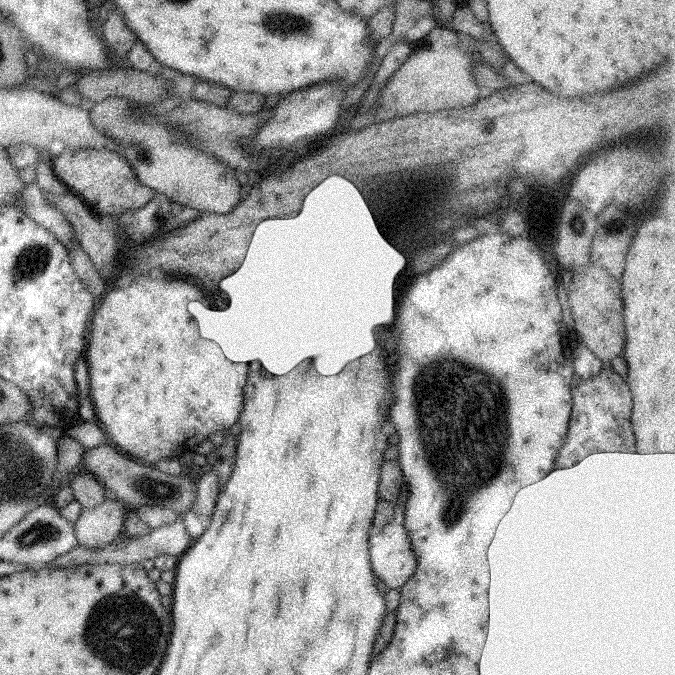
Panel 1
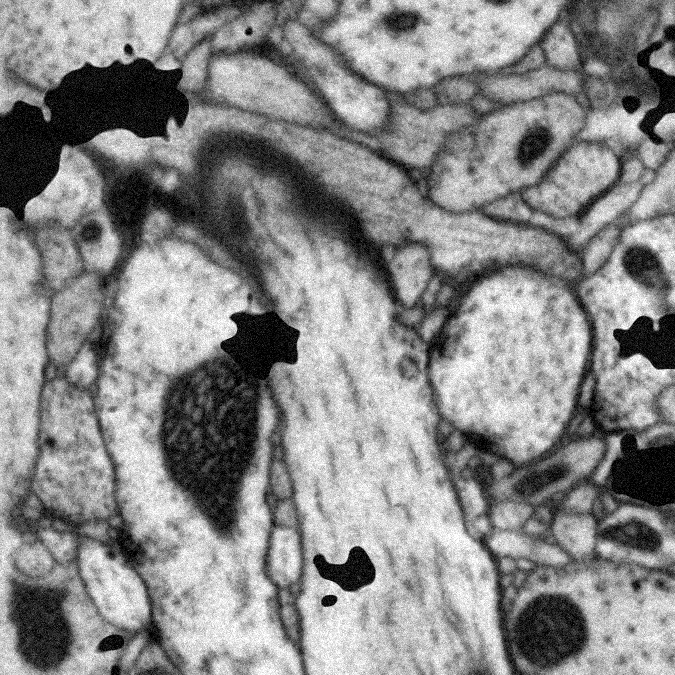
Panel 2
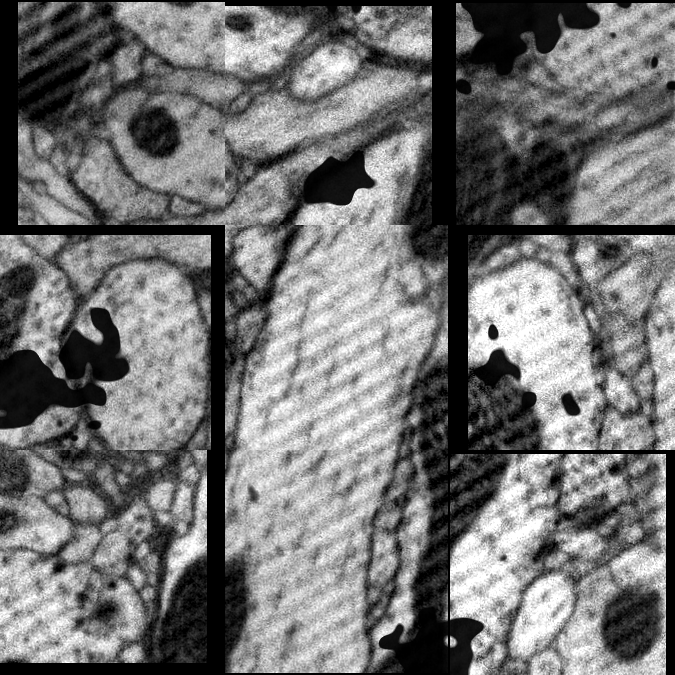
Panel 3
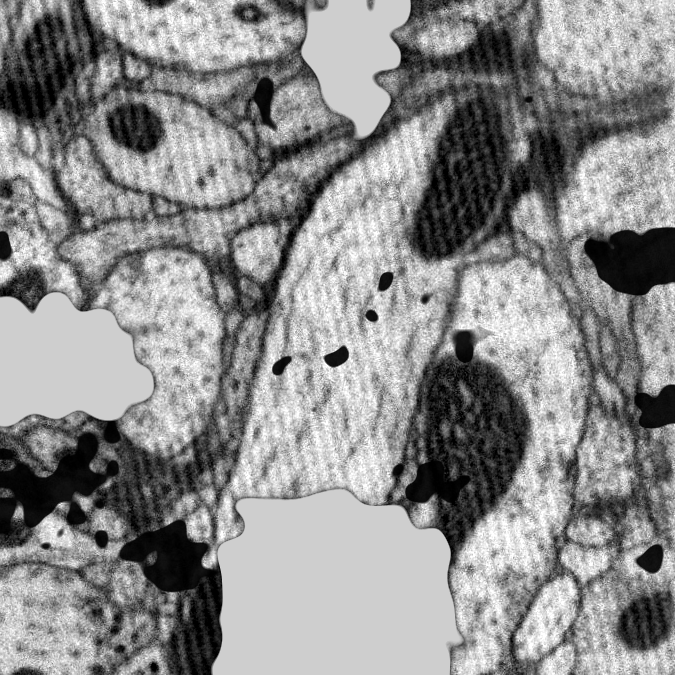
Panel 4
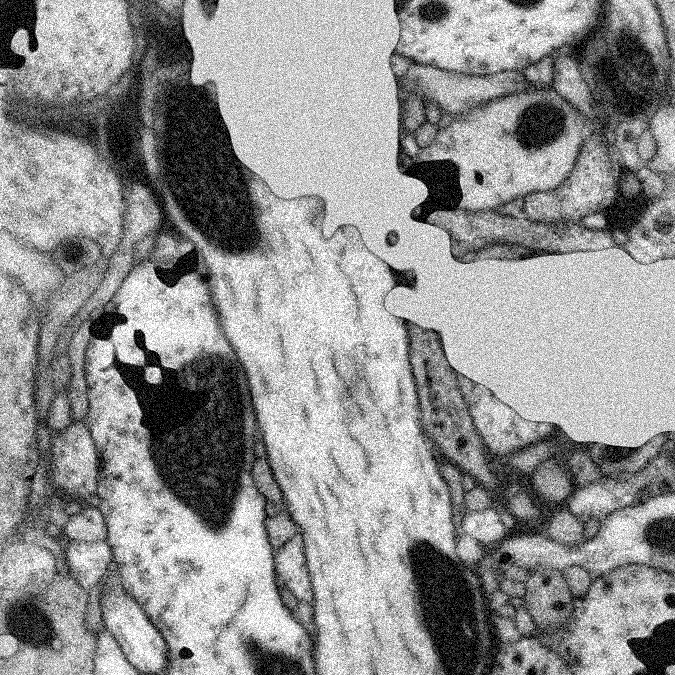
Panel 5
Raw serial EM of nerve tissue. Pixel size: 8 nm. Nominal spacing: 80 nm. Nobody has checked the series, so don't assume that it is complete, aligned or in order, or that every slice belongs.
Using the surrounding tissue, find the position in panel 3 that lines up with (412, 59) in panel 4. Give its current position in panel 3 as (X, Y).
(394, 65)

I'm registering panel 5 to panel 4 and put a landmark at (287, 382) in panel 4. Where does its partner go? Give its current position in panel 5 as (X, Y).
(387, 382)

